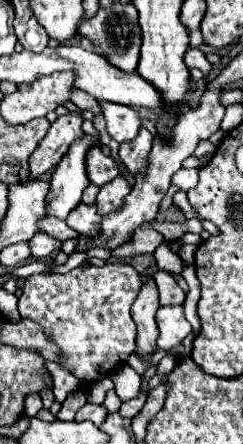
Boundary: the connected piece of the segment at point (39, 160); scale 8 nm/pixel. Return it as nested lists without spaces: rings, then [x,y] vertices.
[[[69,110],[69,114],[59,116],[51,124],[47,136],[41,140],[39,148],[33,152],[33,156],[29,160],[31,180],[53,170],[61,162],[61,158],[65,156],[69,146],[83,136],[81,124],[83,124],[81,110]]]

